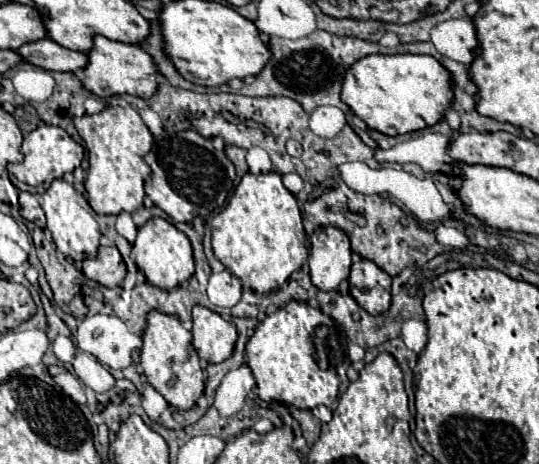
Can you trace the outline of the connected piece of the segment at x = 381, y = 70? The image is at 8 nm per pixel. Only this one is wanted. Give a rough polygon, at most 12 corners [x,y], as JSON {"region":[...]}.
{"region":[[368,55],[342,101],[384,135],[440,123],[450,71],[430,55]]}

